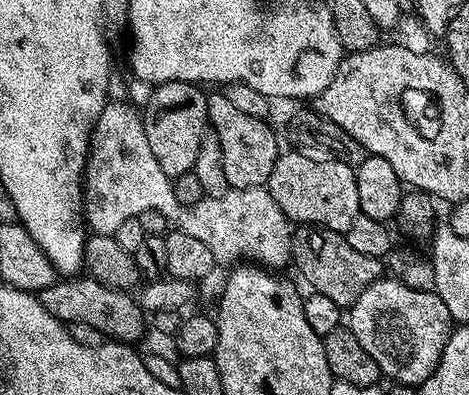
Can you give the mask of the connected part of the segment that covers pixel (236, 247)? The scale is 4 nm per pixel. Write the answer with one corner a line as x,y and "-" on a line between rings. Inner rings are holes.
109,100
102,108
102,112
98,116
98,120
92,126
92,137
88,139
88,161
84,164
84,221
87,229
92,234
110,234
115,235
117,228
122,225
122,220
130,220
131,218
139,218
140,214
144,212
160,212
161,216
168,221
175,229
186,232
190,236
195,236
198,240
202,240
202,244
206,244
206,248
210,248
210,252
214,252
214,260
217,264
236,264
243,260
248,264
255,264
265,267
273,272
283,271
283,266
286,267
292,260
292,231
293,227
290,225
289,218
282,212
282,208
278,208
278,204
272,199
267,189
255,186
254,188
246,188
245,190
234,190
229,188
226,193
217,198
210,198
205,196
198,204
193,206
184,206
178,200
178,196
174,196
174,188
172,187
172,179
166,176
166,172
162,172
162,168
158,168
158,164
154,160
154,152
150,152
150,140
146,140
146,128
144,127
144,119
141,111
136,110
128,102
116,102
116,100

